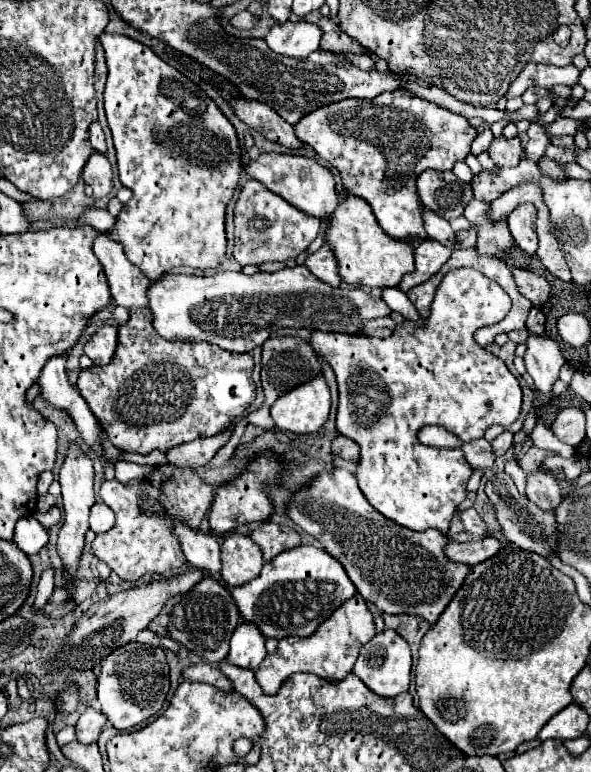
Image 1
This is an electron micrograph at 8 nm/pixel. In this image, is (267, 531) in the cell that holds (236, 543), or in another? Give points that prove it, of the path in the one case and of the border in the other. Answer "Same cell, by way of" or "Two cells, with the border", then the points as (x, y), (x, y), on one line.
Two cells, with the border (250, 536), (252, 537), (252, 540), (254, 540), (254, 542), (256, 542), (256, 544), (258, 544), (258, 546), (260, 547), (265, 562)

